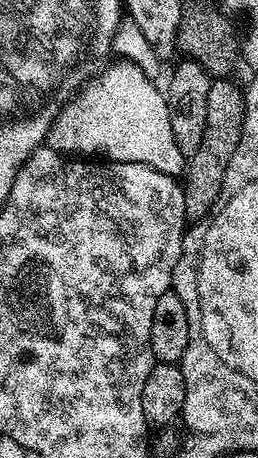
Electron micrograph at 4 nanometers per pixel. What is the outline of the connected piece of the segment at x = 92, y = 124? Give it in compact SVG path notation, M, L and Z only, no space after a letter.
M116 61L118 62L113 66L105 65L105 70L100 75L97 73L89 77L88 81L64 103L48 129L47 145L65 156L99 156L109 162L146 164L173 176L183 175L186 159L178 148L174 132L170 128L170 112L165 91L161 87L159 90L154 84L156 82L132 61Z

